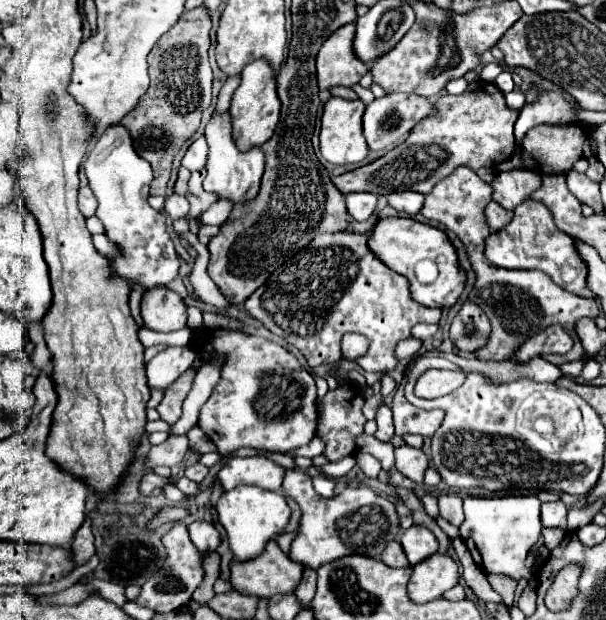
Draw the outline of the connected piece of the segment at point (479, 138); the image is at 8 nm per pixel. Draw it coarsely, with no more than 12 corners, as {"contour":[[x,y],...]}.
{"contour":[[494,83],[442,95],[404,143],[332,177],[340,193],[428,195],[514,155]]}

